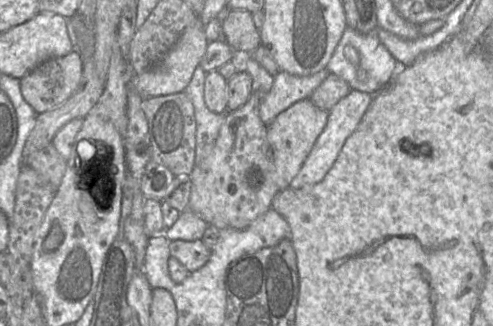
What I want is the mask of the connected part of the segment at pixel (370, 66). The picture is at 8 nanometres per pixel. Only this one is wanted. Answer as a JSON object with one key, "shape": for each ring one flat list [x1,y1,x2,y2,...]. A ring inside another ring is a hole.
{"shape":[[348,26,325,69,346,81,352,90,376,94,392,79,397,66,398,62,381,43,377,31,362,34]]}

